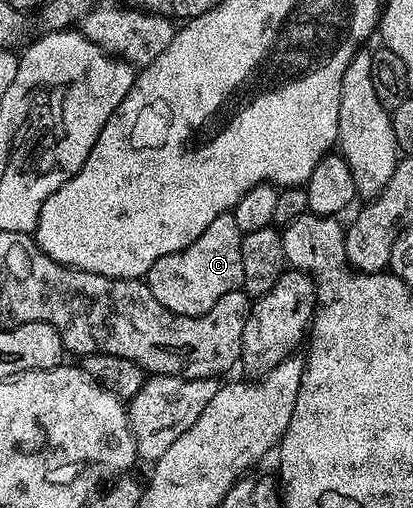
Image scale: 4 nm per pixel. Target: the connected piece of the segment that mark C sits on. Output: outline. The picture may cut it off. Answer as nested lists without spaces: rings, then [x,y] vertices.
[[[223,212],[189,246],[153,262],[153,266],[147,272],[145,283],[151,289],[153,298],[161,302],[161,306],[169,309],[174,316],[204,316],[225,294],[236,291],[242,285],[243,271],[241,270],[241,242],[244,233],[240,232],[234,215],[231,212]]]

